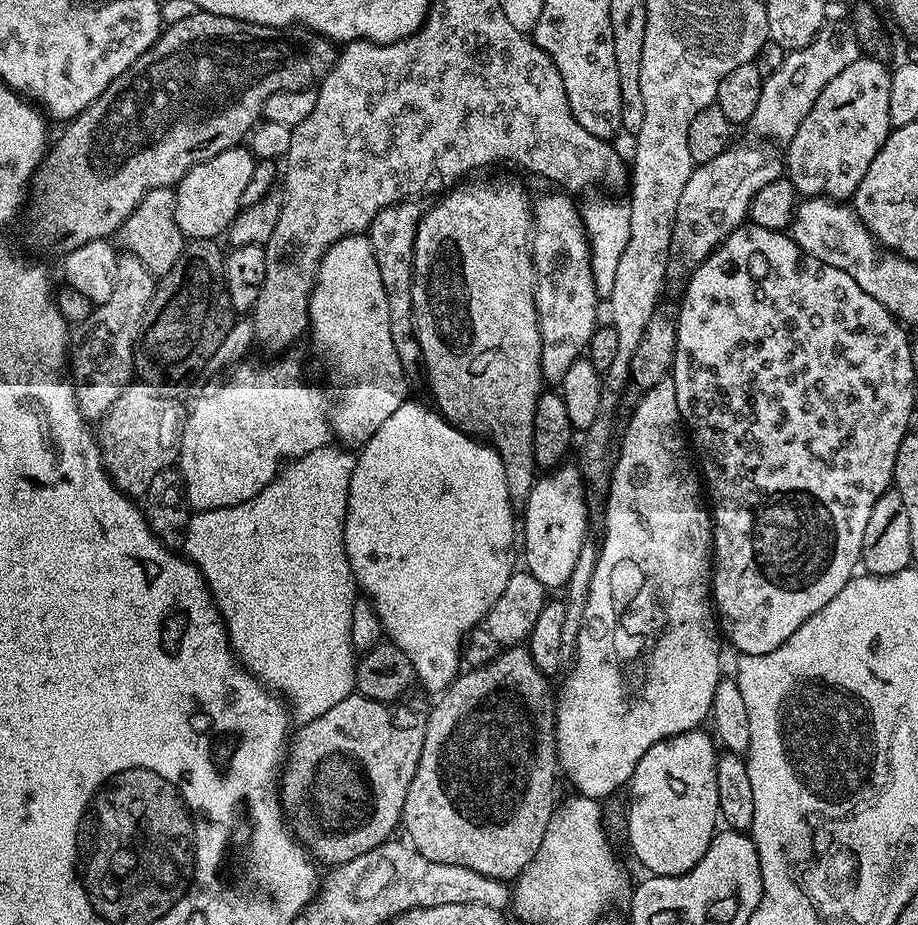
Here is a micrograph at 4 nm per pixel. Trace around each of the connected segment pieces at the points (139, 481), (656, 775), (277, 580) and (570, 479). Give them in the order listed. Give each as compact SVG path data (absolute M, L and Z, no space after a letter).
M143 382L127 384L114 406L105 414L98 424L98 443L100 445L100 457L108 476L114 482L119 492L129 498L147 497L150 490L150 482L162 470L173 467L177 463L180 454L180 435L184 433L185 409L180 409L180 404L172 396L164 396L158 388Z
M704 730L671 736L642 754L626 793L629 796L628 844L645 873L681 876L698 866L702 854L706 854L718 831L720 815L717 755L718 749Z
M322 446L310 454L300 456L291 461L277 475L276 479L264 487L257 496L250 498L241 504L233 504L230 508L215 508L209 512L196 512L189 515L188 529L184 535L183 555L192 561L204 575L204 581L208 584L210 594L220 611L220 617L224 619L224 628L228 631L228 643L236 657L265 688L279 694L286 701L290 709L293 721L300 724L309 724L314 718L322 718L326 710L338 706L342 698L353 695L356 686L356 661L350 638L350 614L354 614L354 602L358 595L358 585L354 574L350 570L350 562L346 554L346 542L344 541L344 519L348 509L348 491L350 490L350 478L354 474L356 456L351 451L341 447L328 448Z
M565 462L537 479L527 502L522 505L522 560L524 556L523 567L545 590L562 587L575 574L584 552L584 539L588 536L588 518L584 480L575 463Z

